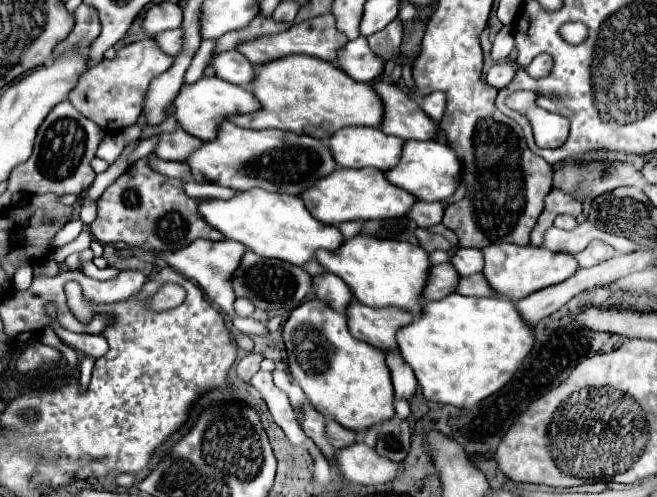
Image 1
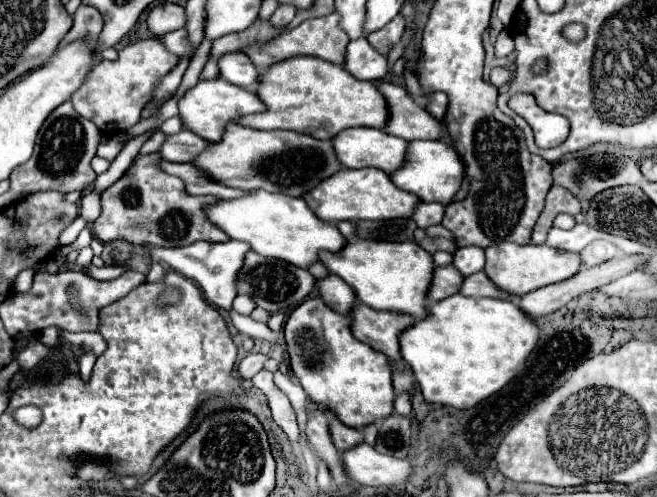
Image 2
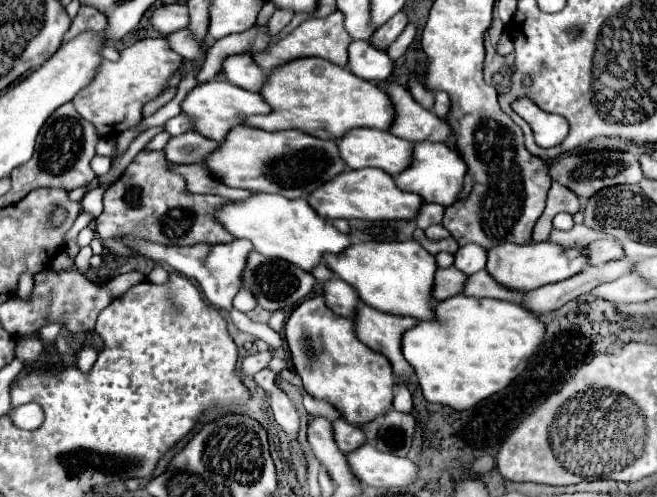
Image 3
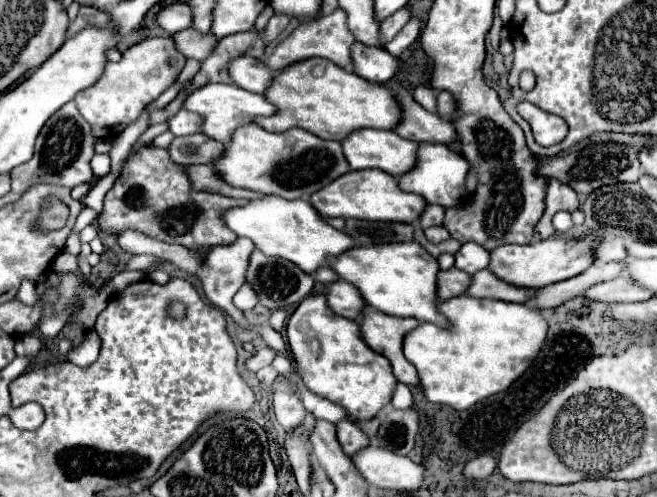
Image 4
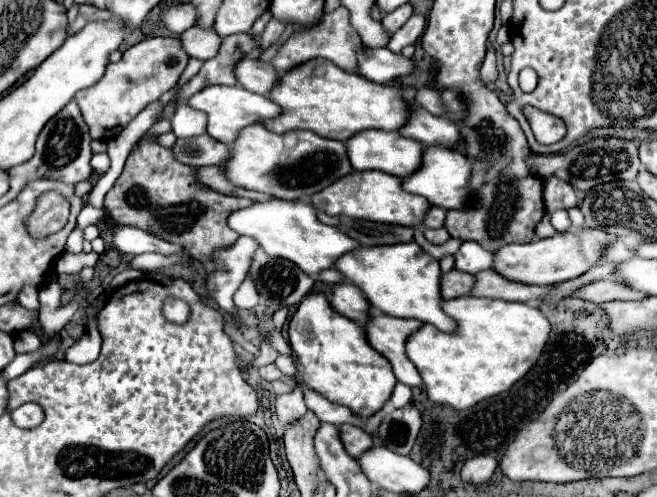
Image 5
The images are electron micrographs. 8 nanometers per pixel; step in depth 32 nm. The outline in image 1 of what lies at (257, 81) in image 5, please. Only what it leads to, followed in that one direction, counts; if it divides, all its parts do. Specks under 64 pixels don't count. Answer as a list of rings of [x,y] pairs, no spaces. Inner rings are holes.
[[[226,50],[226,52],[214,54],[210,60],[210,66],[214,68],[218,78],[232,82],[232,84],[238,84],[238,86],[246,86],[254,78],[254,68],[236,50]]]

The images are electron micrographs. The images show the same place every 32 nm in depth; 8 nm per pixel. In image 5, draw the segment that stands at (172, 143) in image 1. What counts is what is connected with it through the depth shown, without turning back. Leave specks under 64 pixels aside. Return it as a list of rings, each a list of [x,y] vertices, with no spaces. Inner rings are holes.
[[[208,134],[178,138],[172,152],[176,160],[188,166],[220,166],[222,160],[230,156],[230,148],[218,140],[212,140]]]

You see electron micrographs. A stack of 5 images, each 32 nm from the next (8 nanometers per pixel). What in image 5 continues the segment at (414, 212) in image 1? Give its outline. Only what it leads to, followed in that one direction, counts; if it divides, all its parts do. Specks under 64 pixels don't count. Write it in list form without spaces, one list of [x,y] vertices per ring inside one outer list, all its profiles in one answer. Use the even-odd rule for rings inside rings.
[[[430,206],[428,214],[424,216],[422,228],[440,228],[444,224],[444,218],[446,218],[446,210],[440,210],[438,206]]]

